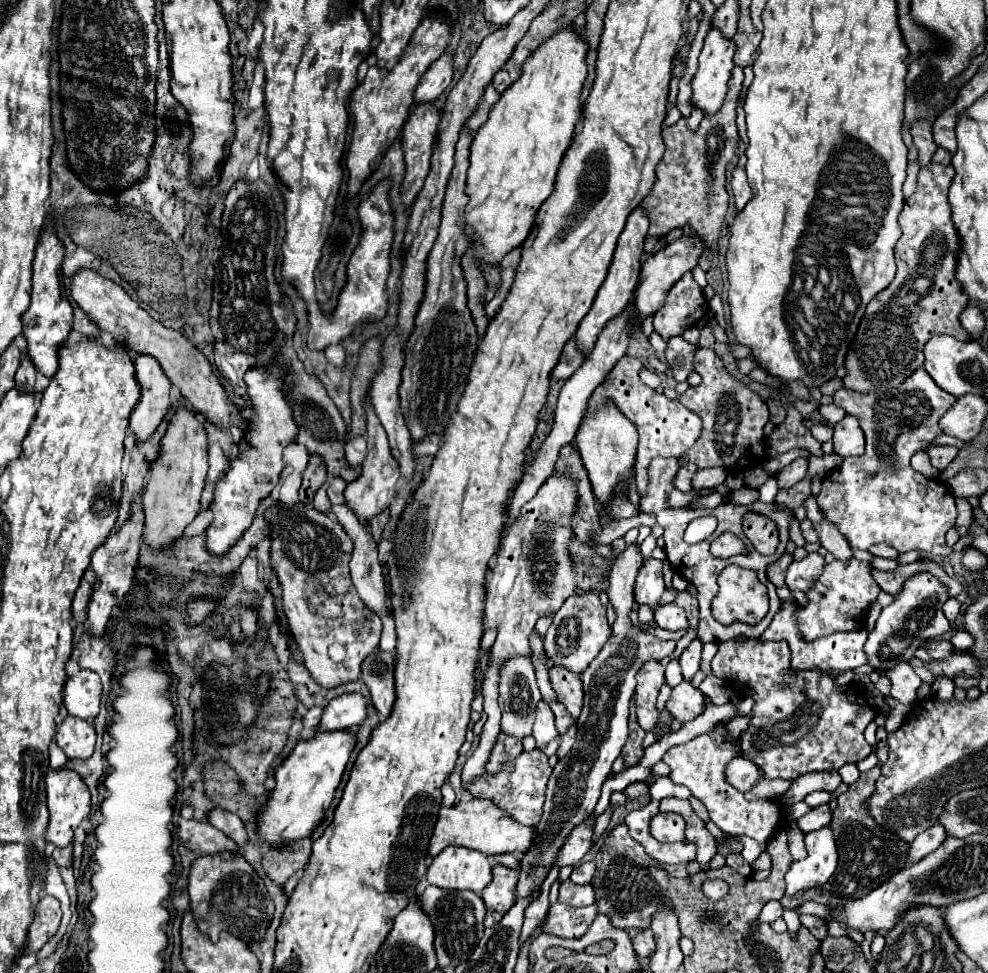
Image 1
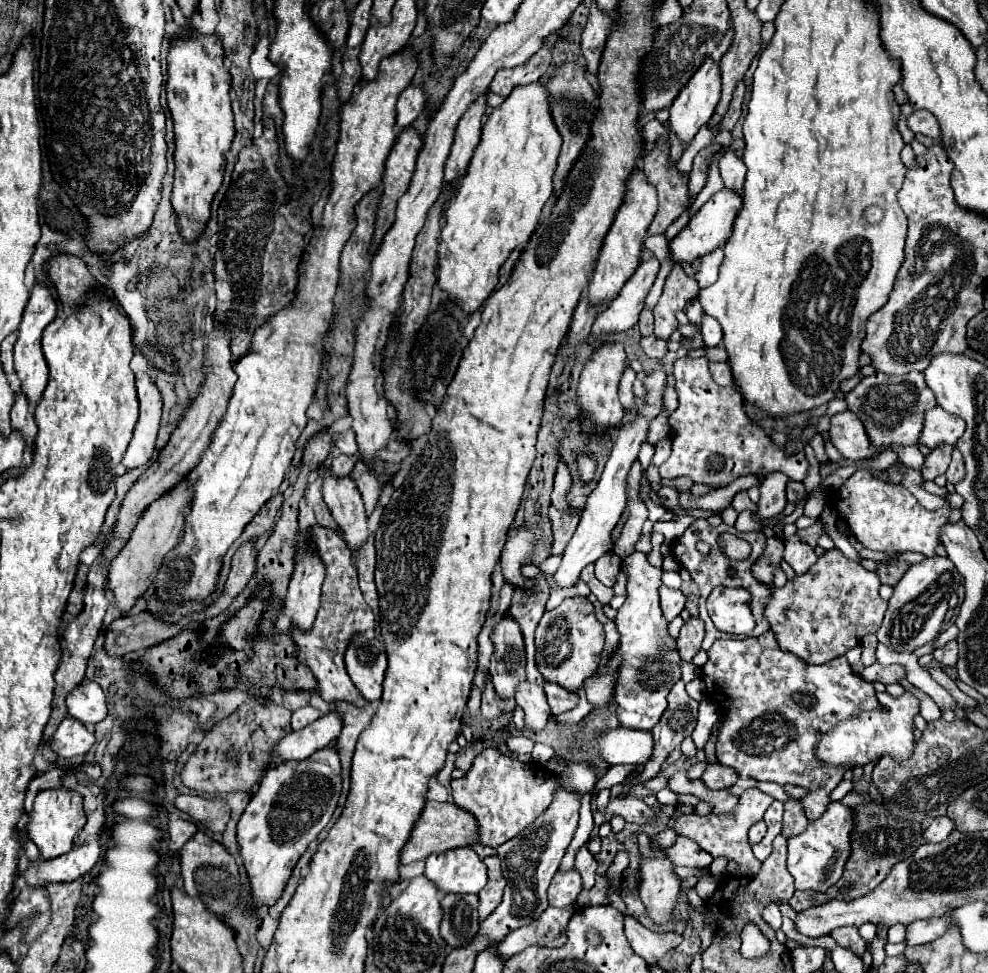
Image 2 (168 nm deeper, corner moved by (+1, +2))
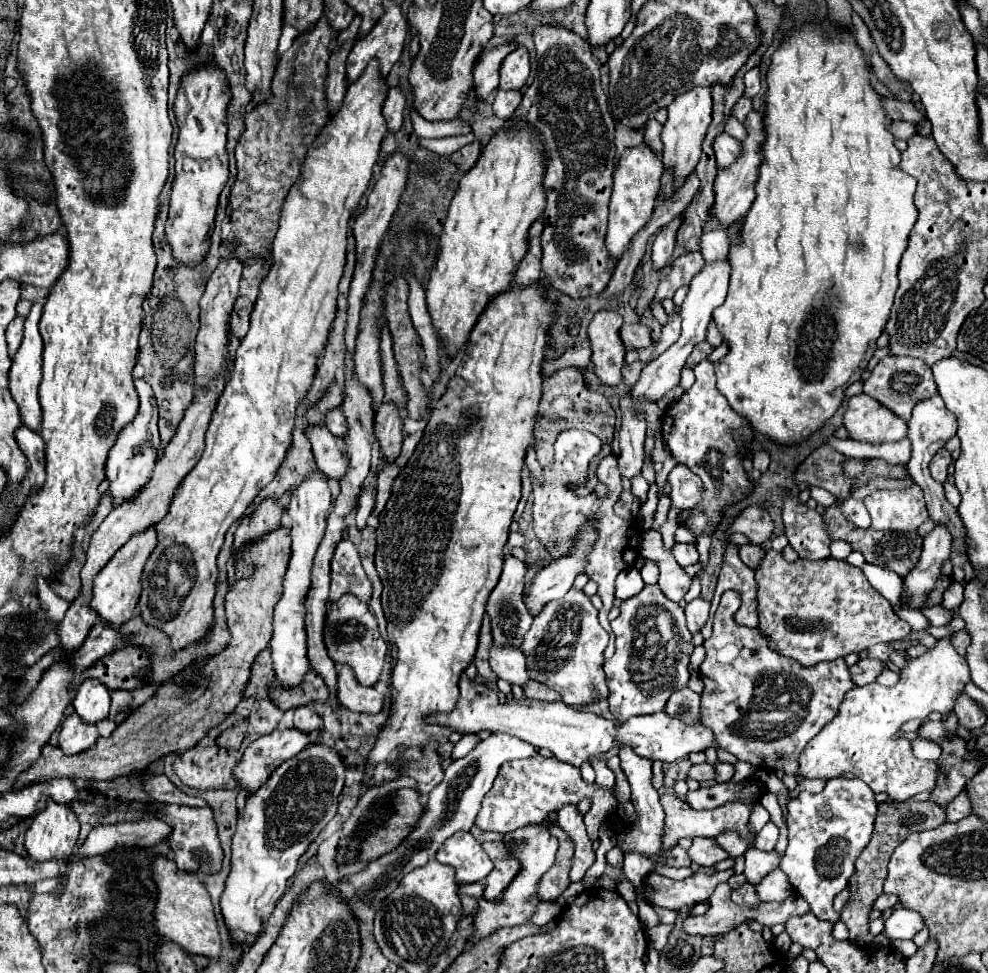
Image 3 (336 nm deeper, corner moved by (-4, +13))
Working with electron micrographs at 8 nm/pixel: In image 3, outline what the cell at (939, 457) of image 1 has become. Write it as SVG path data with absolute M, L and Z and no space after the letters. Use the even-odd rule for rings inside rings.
M940 449L940 451L932 457L932 461L930 461L930 473L932 473L934 481L938 481L938 483L944 485L946 475L948 475L946 469L948 469L950 461L952 461L952 457L950 457L950 453L948 453L946 449Z

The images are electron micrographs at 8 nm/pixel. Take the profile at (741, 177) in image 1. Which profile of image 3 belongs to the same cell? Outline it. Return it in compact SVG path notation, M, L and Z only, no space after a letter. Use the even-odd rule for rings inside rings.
M728 133L716 135L712 147L714 147L714 155L716 155L718 167L728 167L728 165L734 163L734 161L738 159L738 155L742 153L740 141L736 141L734 137L730 137Z

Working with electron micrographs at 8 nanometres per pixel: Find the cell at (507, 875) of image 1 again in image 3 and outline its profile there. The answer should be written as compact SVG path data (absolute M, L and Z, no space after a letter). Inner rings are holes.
M502 841L482 843L482 847L494 863L494 869L486 877L488 883L486 883L486 889L484 889L484 899L496 901L502 895L502 891L510 885L510 881L516 877L516 873L520 869L520 863L518 863L518 859L508 855L506 845Z

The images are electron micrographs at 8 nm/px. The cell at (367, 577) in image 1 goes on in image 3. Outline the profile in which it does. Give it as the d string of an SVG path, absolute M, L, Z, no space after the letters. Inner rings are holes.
M304 425L304 435L312 445L312 453L318 469L338 481L348 469L342 437L330 435L326 425Z

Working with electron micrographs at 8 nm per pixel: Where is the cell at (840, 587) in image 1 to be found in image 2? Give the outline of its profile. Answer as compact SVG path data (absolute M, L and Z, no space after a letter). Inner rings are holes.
M831 548L817 558L807 574L795 576L795 580L787 582L783 588L773 588L773 596L765 608L765 616L771 622L771 630L777 634L779 646L783 650L793 652L809 664L823 664L855 648L865 634L877 632L887 610L887 602L879 596L879 586L881 582L875 572L865 570L855 560L849 560L841 550Z

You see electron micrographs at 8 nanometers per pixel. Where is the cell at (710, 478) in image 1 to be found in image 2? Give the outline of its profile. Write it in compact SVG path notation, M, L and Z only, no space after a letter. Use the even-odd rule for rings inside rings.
M681 476L681 478L673 478L672 480L662 479L661 484L664 486L671 486L671 488L675 488L675 490L679 490L679 492L685 492L685 490L689 490L695 482L693 482L693 478Z

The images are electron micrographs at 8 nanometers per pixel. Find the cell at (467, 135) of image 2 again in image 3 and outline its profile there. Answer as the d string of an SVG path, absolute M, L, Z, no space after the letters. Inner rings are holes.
M504 43L498 47L492 47L488 53L484 53L474 67L474 91L482 97L490 95L498 89L498 71L508 53L516 49L516 43Z

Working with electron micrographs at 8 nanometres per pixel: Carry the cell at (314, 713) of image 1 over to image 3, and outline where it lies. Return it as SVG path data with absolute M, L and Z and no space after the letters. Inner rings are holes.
M300 707L294 713L294 727L300 731L306 731L306 733L322 731L322 717L310 707Z

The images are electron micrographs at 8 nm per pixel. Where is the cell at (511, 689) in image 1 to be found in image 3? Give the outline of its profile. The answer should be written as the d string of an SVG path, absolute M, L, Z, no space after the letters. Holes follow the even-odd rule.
M506 553L504 557L504 571L500 575L498 585L492 589L488 603L486 603L486 613L490 615L492 621L492 637L494 643L498 645L510 645L510 647L520 647L524 633L530 629L532 625L532 617L522 601L522 589L524 589L524 575L526 575L526 563L516 559L514 555Z

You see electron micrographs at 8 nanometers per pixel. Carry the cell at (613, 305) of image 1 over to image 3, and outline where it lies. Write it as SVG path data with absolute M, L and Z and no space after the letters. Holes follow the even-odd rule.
M646 143L624 149L618 167L614 169L614 189L610 199L610 217L608 217L608 235L606 235L606 247L610 255L622 257L634 233L640 231L644 223L650 219L660 191L662 171L664 171L662 161Z

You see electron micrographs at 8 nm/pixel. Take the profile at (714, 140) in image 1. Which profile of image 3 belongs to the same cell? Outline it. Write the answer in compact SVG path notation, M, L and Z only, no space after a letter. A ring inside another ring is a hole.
M752 67L744 75L744 83L746 83L746 95L754 97L760 91L760 67Z

